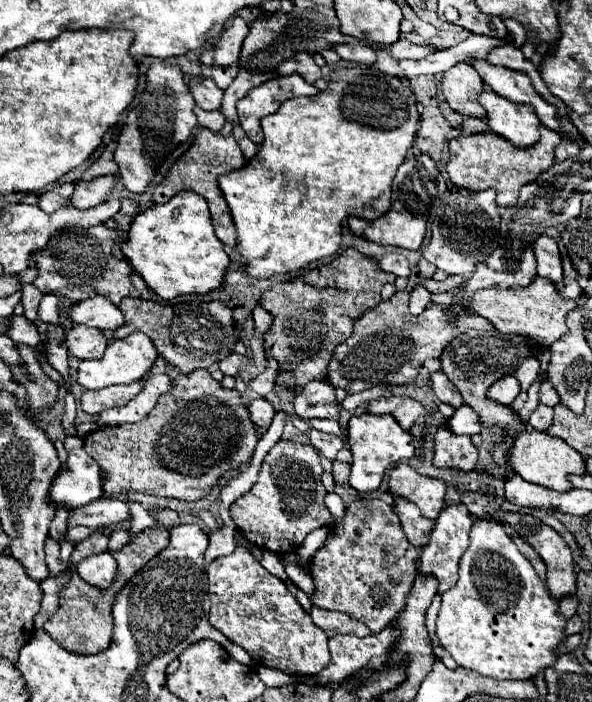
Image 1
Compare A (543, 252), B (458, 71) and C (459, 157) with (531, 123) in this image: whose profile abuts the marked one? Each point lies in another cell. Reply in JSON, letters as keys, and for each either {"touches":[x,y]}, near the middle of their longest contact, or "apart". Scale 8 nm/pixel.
{"A":"apart","B":{"touches":[481,105]},"C":{"touches":[514,144]}}

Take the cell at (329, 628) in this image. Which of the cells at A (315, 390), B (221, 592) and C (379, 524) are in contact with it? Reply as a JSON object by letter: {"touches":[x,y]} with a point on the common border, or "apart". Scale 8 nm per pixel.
{"A":"apart","B":{"touches":[317,625]},"C":{"touches":[345,614]}}

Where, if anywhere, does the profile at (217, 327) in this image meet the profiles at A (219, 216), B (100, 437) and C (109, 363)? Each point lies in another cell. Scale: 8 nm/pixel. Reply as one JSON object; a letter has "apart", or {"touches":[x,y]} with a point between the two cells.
{"A":"apart","B":{"touches":[184,372]},"C":{"touches":[145,334]}}

